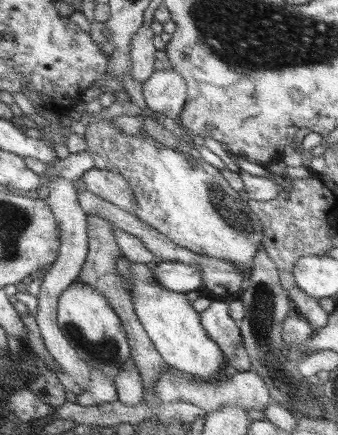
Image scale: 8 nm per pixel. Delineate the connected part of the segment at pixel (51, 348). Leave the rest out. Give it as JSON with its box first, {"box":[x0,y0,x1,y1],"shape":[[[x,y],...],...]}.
{"box":[36,181,90,389],"shape":[[[50,181],[48,183],[48,197],[44,199],[46,205],[50,207],[50,211],[54,211],[54,219],[60,227],[60,247],[58,247],[58,255],[52,263],[52,267],[42,275],[42,285],[40,285],[40,293],[36,295],[38,299],[38,307],[36,307],[36,325],[44,343],[44,349],[48,351],[48,355],[58,363],[58,367],[68,373],[76,385],[80,385],[80,389],[86,389],[86,383],[90,379],[90,367],[86,361],[82,361],[76,353],[76,349],[68,343],[68,339],[62,335],[62,331],[56,325],[56,307],[58,307],[58,297],[60,293],[74,281],[78,281],[78,273],[86,261],[86,251],[88,251],[88,233],[86,233],[86,213],[80,207],[78,201],[78,193],[74,189],[72,181]]]}

